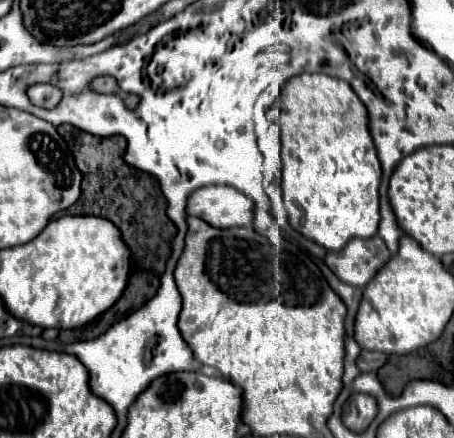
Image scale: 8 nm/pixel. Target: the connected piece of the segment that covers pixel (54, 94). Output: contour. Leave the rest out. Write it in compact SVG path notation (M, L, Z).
M34 84L30 86L28 96L40 108L56 108L62 102L64 92L52 84Z

